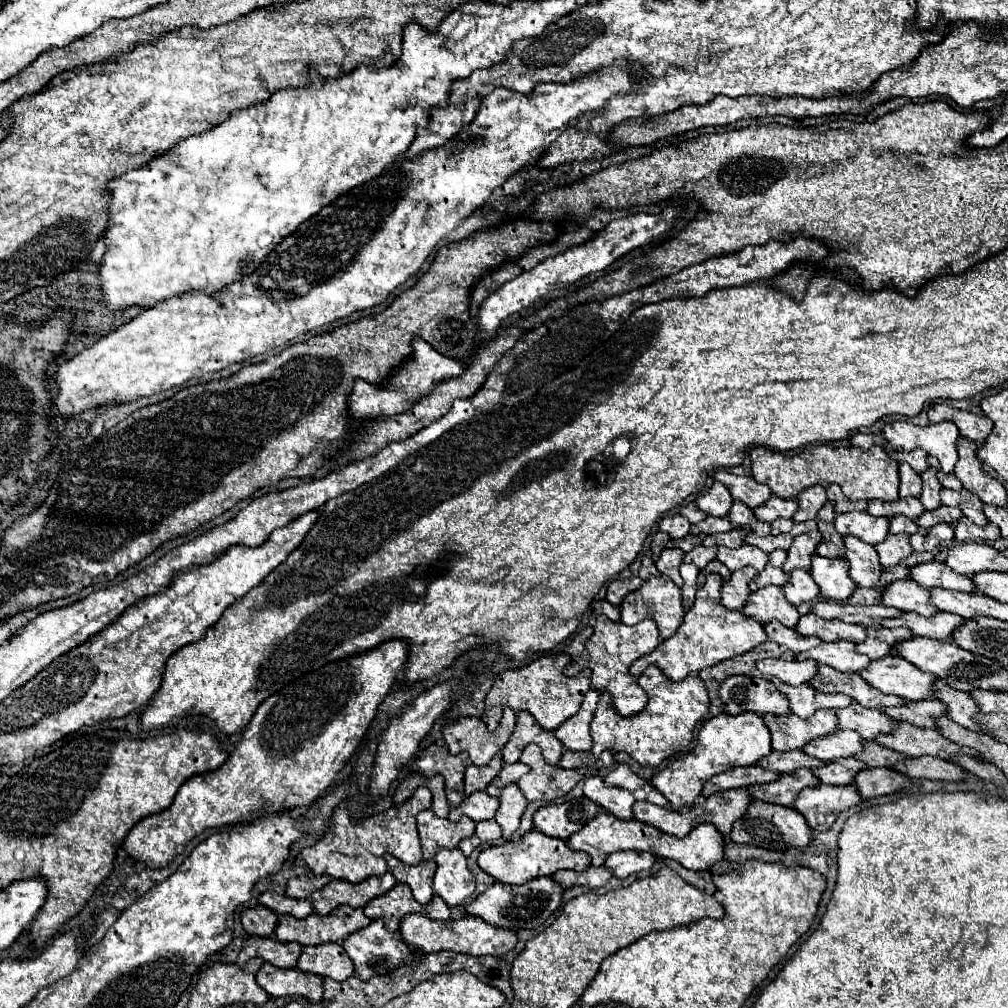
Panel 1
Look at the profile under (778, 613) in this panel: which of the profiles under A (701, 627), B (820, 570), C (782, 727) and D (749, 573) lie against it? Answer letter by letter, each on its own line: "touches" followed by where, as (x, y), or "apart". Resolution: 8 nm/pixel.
A: touches (751, 617)
B: apart
C: apart
D: touches (746, 600)

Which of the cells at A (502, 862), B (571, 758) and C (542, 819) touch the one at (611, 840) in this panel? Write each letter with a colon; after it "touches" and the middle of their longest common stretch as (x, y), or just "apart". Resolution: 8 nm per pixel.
A: touches (579, 851)
B: apart
C: touches (583, 825)

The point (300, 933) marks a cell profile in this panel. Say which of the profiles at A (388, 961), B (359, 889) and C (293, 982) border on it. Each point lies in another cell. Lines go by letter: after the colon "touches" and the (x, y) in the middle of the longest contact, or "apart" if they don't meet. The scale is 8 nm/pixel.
A: touches (356, 930)
B: touches (337, 907)
C: apart

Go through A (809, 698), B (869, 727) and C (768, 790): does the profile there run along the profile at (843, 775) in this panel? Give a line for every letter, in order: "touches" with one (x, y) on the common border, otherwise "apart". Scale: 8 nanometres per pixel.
A: apart
B: apart
C: touches (816, 776)

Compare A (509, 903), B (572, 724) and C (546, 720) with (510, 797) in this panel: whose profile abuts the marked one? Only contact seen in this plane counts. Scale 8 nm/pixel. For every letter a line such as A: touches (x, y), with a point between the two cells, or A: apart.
A: apart
B: apart
C: apart

